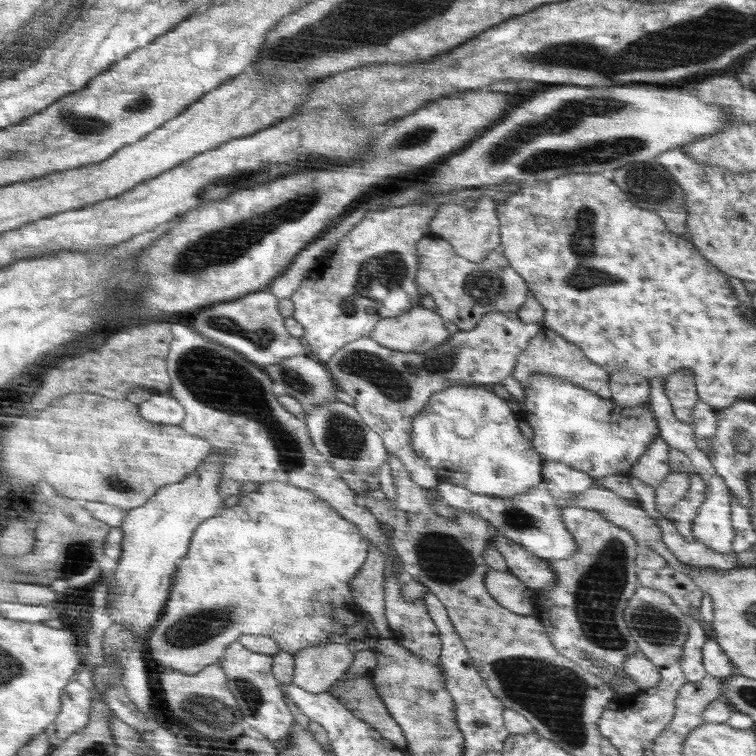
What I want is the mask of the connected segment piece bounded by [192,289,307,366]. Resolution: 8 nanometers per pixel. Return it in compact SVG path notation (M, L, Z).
M269 289L254 292L240 300L214 304L202 310L192 320L192 328L200 336L206 336L226 348L241 352L248 360L253 360L254 364L260 364L260 366L280 363L296 355L307 355L300 340L290 336L288 330L284 328L284 318L278 312L278 296Z

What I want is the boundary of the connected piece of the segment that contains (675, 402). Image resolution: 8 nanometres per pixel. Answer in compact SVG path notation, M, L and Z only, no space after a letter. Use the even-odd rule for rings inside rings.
M682 368L674 376L667 378L665 394L670 400L674 417L678 418L678 421L688 422L694 426L690 414L700 399L696 380L694 380L694 372Z

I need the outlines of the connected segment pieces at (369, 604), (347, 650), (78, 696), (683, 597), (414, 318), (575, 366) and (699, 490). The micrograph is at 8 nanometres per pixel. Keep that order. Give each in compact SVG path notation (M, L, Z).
M369 546L365 566L354 575L354 579L350 579L350 594L354 596L354 602L362 608L362 611L370 614L380 639L392 636L384 612L386 609L384 608L384 563L386 556L378 548Z
M322 643L296 652L292 681L311 693L327 692L350 668L360 647L351 644Z
M70 682L61 696L62 707L54 718L55 735L64 742L72 734L84 730L90 722L92 690L78 682Z
M667 564L663 570L641 570L639 575L640 586L670 595L687 617L694 615L694 611L699 612L704 593L686 573L678 572Z
M420 307L380 319L369 337L378 344L402 352L422 352L446 342L452 329L436 311Z
M541 327L540 332L530 339L529 346L522 351L521 358L518 358L517 366L513 369L511 376L516 378L525 389L527 381L532 373L553 375L556 378L562 378L581 386L586 390L599 394L602 398L610 398L612 389L610 388L610 373L601 364L592 362L580 347L572 341L567 341L564 337L558 335L554 329Z
M690 471L690 487L688 487L684 499L680 499L665 514L665 518L676 526L680 536L688 542L696 541L693 525L706 498L708 498L708 493L706 493L705 481L702 480L702 476Z

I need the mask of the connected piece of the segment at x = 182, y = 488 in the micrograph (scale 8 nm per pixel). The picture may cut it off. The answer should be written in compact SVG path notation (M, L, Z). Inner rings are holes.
M214 448L196 472L186 476L182 482L162 487L144 506L127 510L125 518L122 518L119 527L124 532L122 555L111 576L104 576L100 582L107 586L106 616L114 624L128 622L126 628L136 638L142 638L152 624L161 620L160 614L165 610L164 604L168 603L166 600L172 591L168 590L172 584L170 574L177 572L174 560L185 558L191 543L190 536L196 534L203 522L223 510L224 498L218 494L218 483L222 479L222 458L228 457L230 453ZM138 582L144 590L138 590Z

